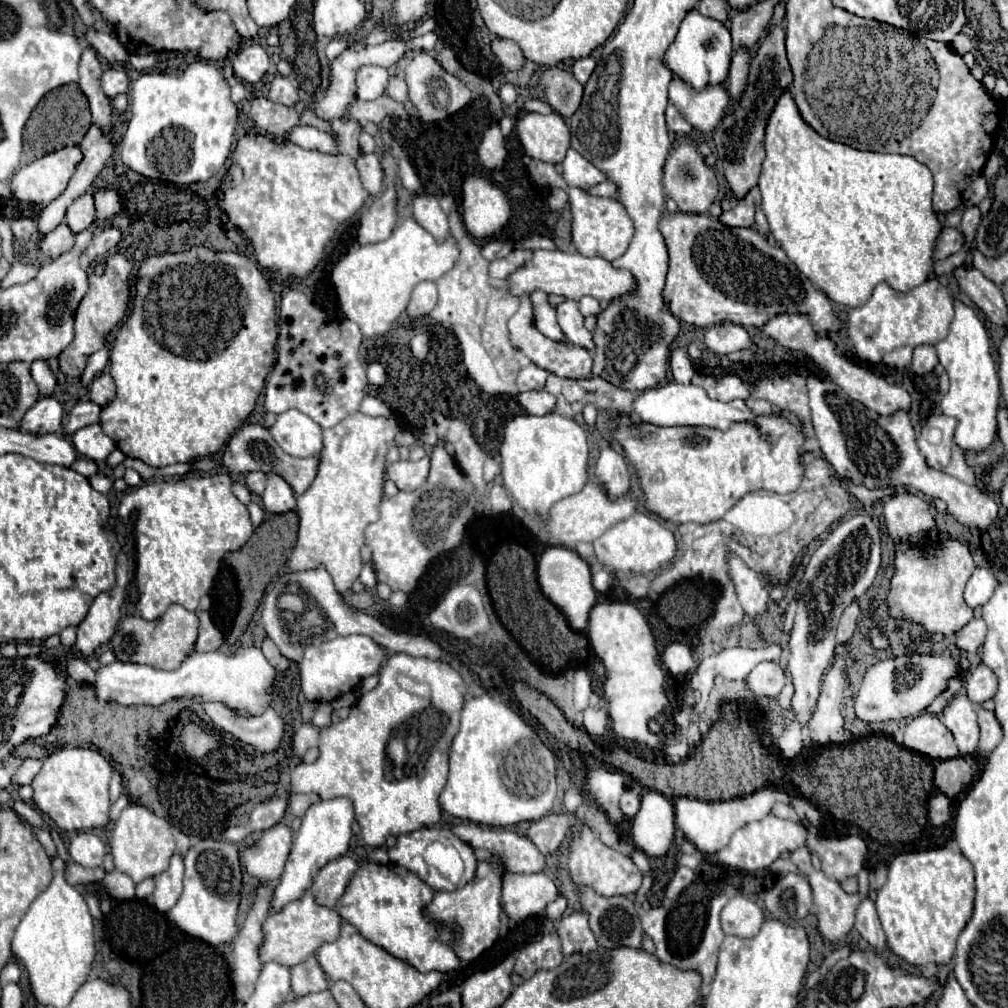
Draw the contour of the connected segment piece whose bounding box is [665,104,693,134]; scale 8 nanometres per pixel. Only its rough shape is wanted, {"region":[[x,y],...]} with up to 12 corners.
{"region":[[673,104],[667,106],[667,126],[677,134],[689,134],[693,126]]}

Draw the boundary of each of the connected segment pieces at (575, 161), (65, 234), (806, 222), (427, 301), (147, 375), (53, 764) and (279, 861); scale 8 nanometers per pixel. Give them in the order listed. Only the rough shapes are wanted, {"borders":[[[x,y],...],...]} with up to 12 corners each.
{"borders":[[[573,148],[563,160],[569,186],[587,190],[605,180]],[[61,222],[39,250],[57,258],[75,244],[75,234]],[[767,122],[769,228],[835,304],[933,278],[933,174]],[[435,282],[413,290],[409,318],[427,316],[437,302]],[[147,258],[101,428],[161,468],[213,456],[275,364],[257,264]],[[63,748],[33,778],[33,802],[61,830],[109,824],[113,768]],[[285,824],[265,830],[247,846],[241,864],[261,882],[279,880],[291,852]]]}

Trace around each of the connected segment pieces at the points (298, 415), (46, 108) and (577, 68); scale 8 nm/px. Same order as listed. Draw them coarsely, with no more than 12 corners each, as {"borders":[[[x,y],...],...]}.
{"borders":[[[299,410],[269,432],[289,456],[321,454],[321,428]],[[71,82],[43,96],[23,128],[27,164],[79,146],[91,126]],[[593,56],[577,60],[573,74],[581,84],[587,84],[595,70]]]}

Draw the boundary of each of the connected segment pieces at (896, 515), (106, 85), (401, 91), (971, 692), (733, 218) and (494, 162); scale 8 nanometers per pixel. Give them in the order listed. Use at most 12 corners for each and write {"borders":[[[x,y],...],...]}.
{"borders":[[[891,496],[889,616],[929,634],[973,618],[969,548],[939,532],[929,504]],[[124,70],[103,72],[101,88],[109,98],[127,92]],[[393,76],[387,94],[395,102],[407,102],[407,84],[403,78]],[[983,664],[971,668],[965,684],[975,704],[997,692],[995,674]],[[749,198],[721,212],[725,226],[753,226],[755,204]],[[499,126],[479,144],[481,164],[489,170],[505,164],[507,150]]]}

